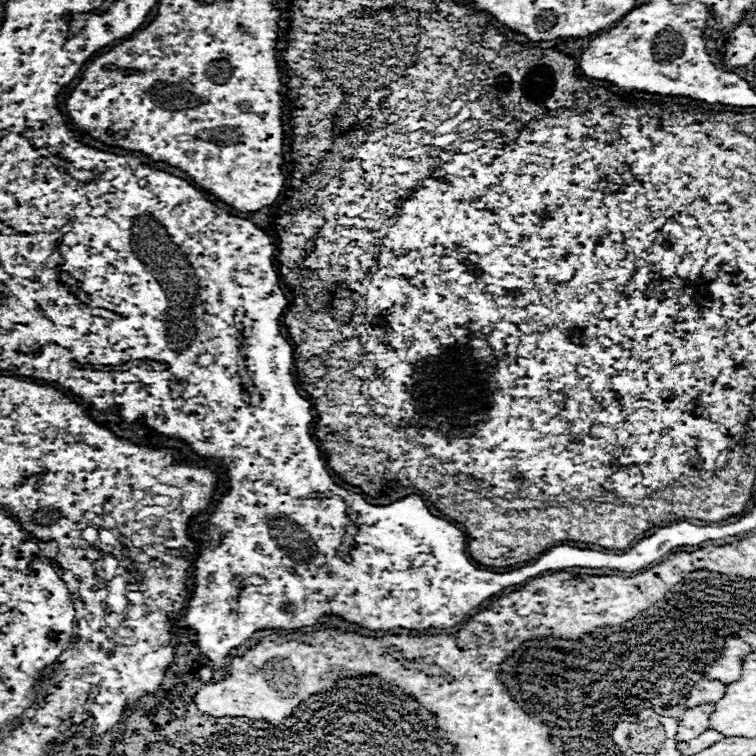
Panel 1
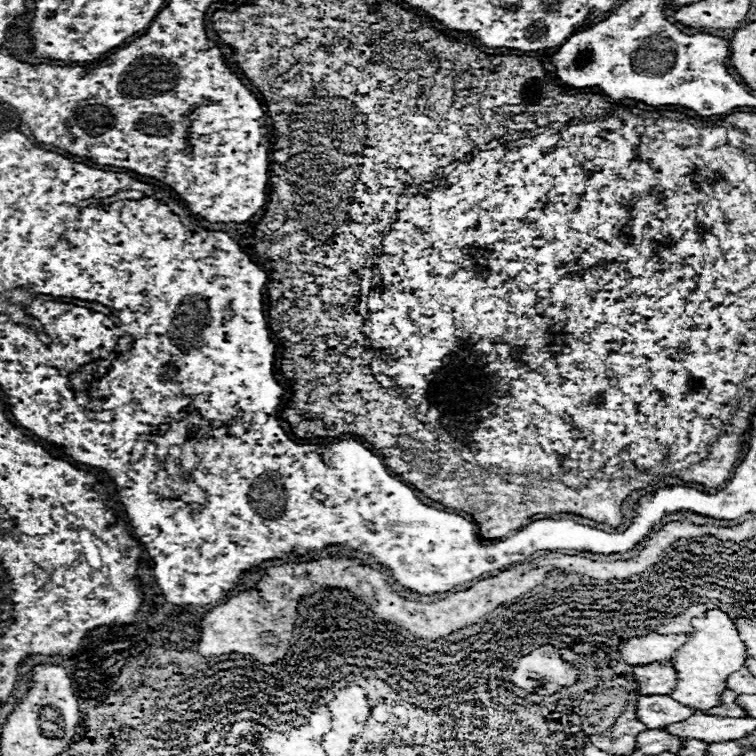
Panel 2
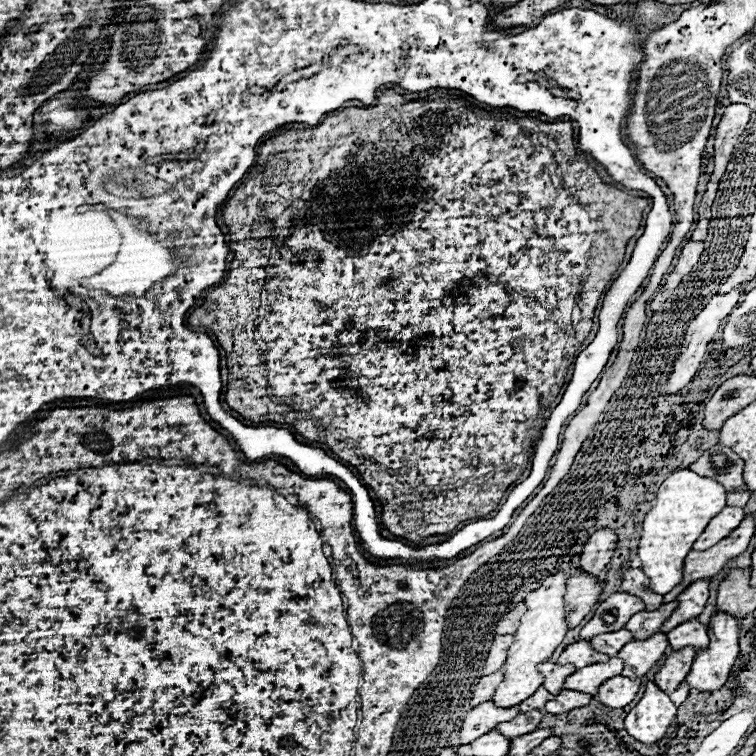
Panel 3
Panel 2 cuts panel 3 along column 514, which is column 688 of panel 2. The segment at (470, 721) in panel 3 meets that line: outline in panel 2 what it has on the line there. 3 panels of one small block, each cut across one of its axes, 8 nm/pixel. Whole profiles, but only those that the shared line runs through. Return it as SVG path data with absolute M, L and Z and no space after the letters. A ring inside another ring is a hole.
M640 696L636 716L646 728L662 728L692 716L694 710L690 706L682 706L670 696Z

